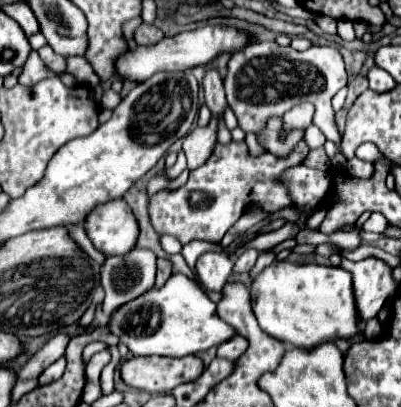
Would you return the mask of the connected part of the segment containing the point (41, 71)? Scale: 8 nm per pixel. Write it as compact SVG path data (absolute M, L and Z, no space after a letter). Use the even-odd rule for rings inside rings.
M31 51L29 53L29 59L27 59L27 63L25 63L25 69L23 69L23 73L21 73L21 77L19 77L19 83L21 85L35 85L35 83L39 83L41 79L47 79L47 77L53 77L55 73L51 73L45 65L43 65L43 61L39 59L39 55L37 55L37 51Z

